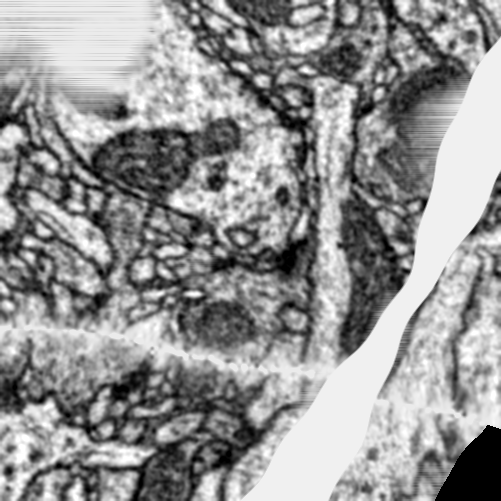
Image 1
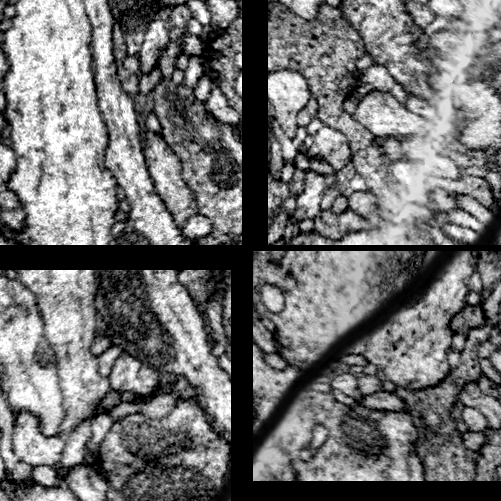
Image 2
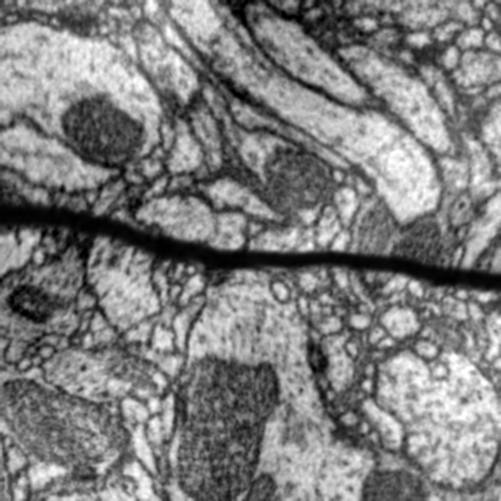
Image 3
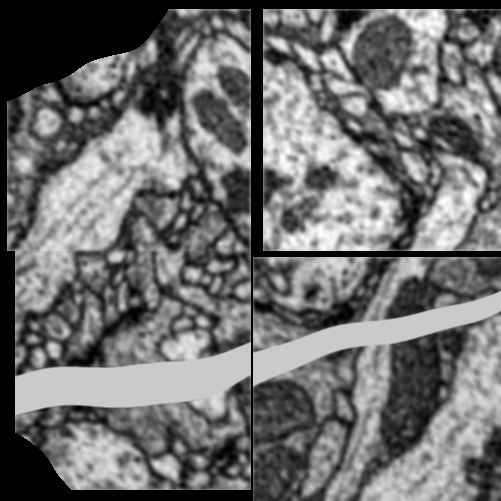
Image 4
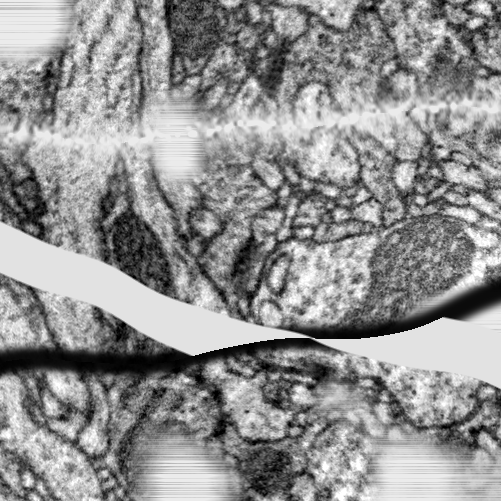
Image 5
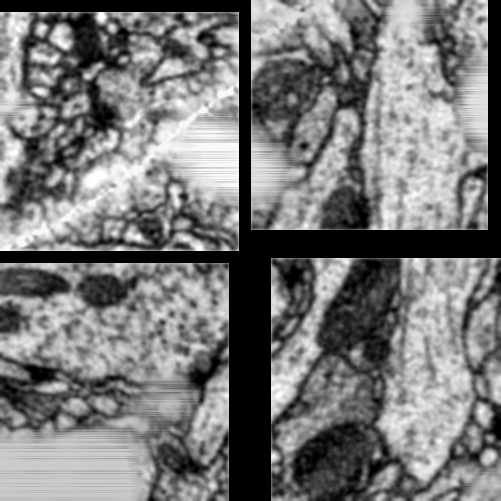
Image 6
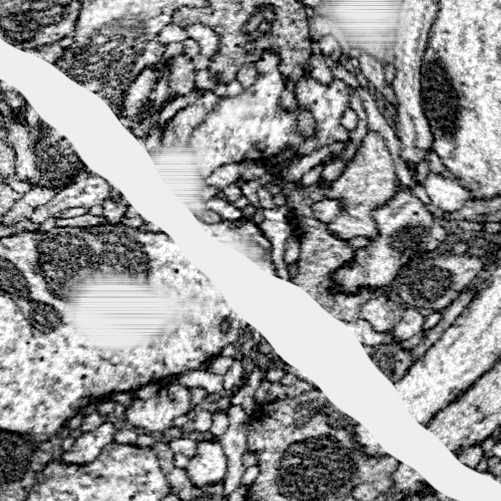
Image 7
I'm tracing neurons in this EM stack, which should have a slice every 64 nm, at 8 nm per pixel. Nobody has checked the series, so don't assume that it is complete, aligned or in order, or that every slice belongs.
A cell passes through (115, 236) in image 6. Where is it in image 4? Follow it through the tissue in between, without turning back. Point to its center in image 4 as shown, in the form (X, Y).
(224, 242)

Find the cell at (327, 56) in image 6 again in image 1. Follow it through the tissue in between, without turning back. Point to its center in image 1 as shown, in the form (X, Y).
(176, 429)

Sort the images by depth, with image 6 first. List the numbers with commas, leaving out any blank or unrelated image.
6, 4, 1, 2, 5, 7, 3

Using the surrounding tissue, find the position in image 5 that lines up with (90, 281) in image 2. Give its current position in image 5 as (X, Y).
(104, 247)

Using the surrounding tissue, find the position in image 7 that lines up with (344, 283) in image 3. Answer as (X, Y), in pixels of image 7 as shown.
(248, 392)

